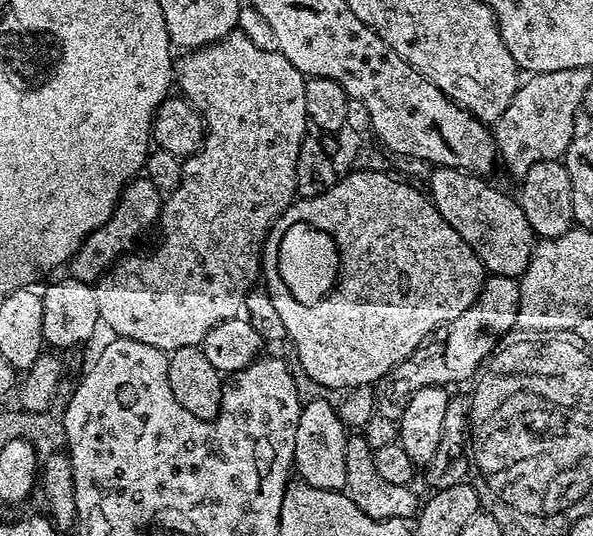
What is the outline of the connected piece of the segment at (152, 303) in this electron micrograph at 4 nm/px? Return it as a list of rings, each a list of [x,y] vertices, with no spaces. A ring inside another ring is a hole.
[[[235,29],[226,38],[218,43],[209,43],[207,47],[198,47],[195,51],[183,54],[176,63],[176,87],[180,90],[181,98],[187,99],[198,110],[202,122],[206,125],[206,140],[202,143],[195,155],[185,156],[181,164],[182,179],[174,191],[165,196],[162,204],[162,214],[156,220],[156,227],[162,230],[162,240],[154,247],[151,255],[138,255],[130,253],[117,260],[109,269],[102,272],[97,283],[93,284],[96,293],[96,309],[99,320],[106,323],[114,330],[113,334],[120,339],[132,341],[144,341],[144,345],[152,345],[156,349],[167,353],[183,349],[184,346],[200,345],[208,333],[220,321],[239,318],[240,312],[246,305],[246,294],[255,290],[257,281],[260,279],[260,264],[264,244],[267,242],[266,234],[271,234],[274,223],[281,215],[290,208],[296,198],[298,182],[296,181],[296,157],[300,157],[300,145],[308,137],[308,120],[304,109],[304,85],[307,76],[288,61],[288,57],[281,55],[279,51],[268,49],[256,49],[248,37],[244,37],[241,31]]]

